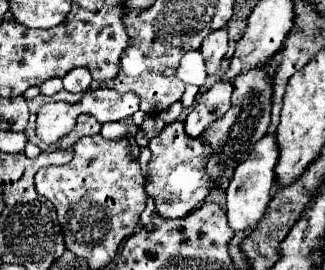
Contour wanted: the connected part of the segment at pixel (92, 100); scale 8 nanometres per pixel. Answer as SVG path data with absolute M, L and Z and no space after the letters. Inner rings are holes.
M86 93L80 99L80 111L94 115L100 123L114 123L132 117L138 111L140 97L134 93Z

